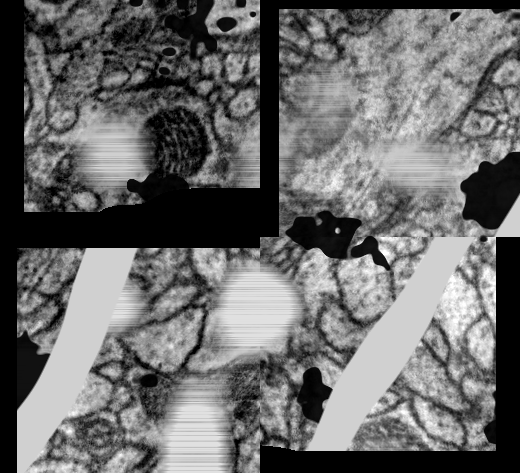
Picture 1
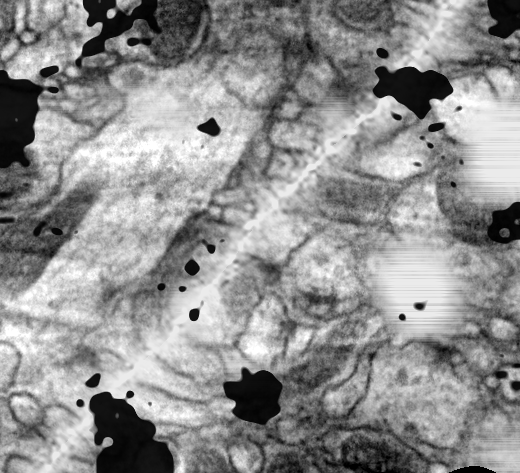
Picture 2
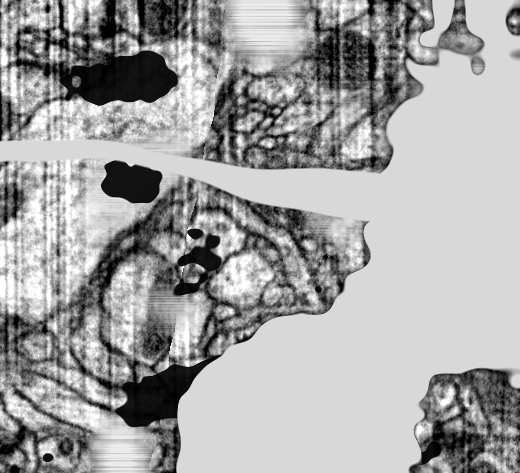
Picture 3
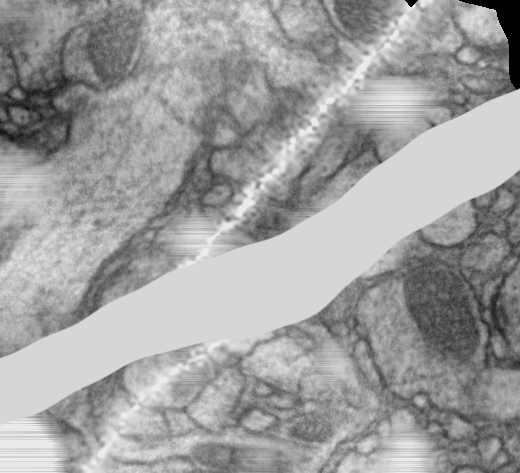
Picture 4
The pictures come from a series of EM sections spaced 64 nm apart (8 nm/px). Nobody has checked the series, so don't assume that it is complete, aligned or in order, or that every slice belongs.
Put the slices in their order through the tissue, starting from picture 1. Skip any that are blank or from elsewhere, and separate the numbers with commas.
1, 2, 4, 3

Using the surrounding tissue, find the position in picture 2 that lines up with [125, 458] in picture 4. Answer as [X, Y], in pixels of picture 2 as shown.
[179, 394]

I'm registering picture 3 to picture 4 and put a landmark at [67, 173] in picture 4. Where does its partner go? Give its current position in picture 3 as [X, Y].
[96, 110]

